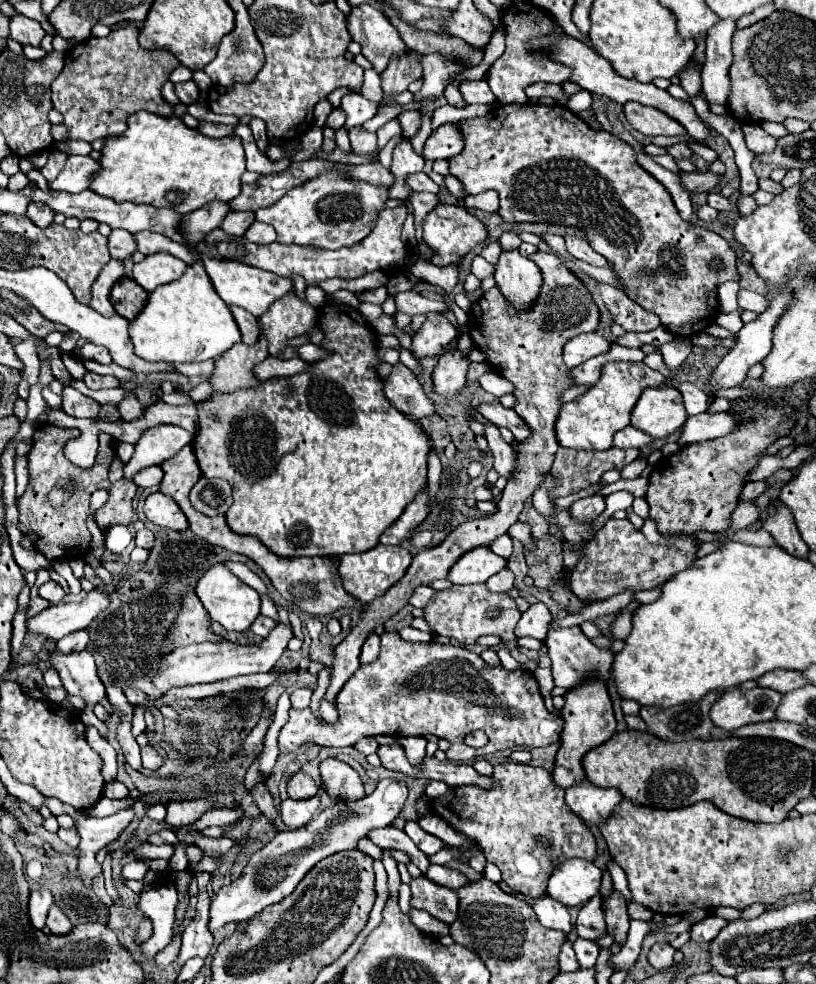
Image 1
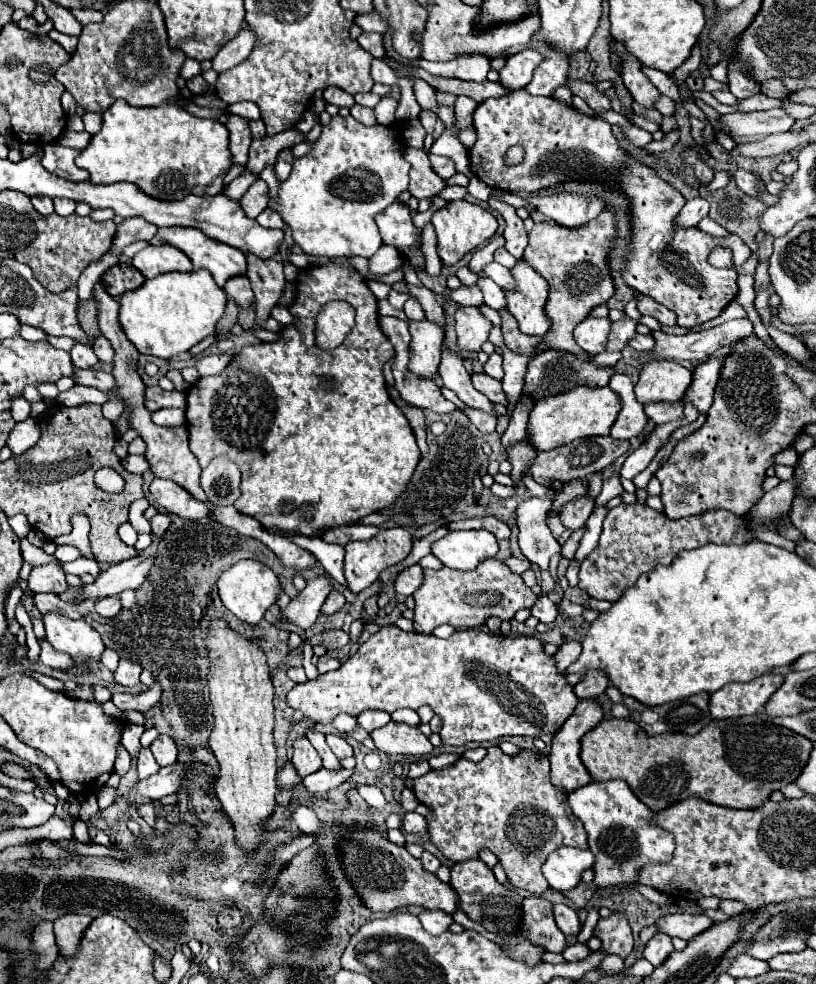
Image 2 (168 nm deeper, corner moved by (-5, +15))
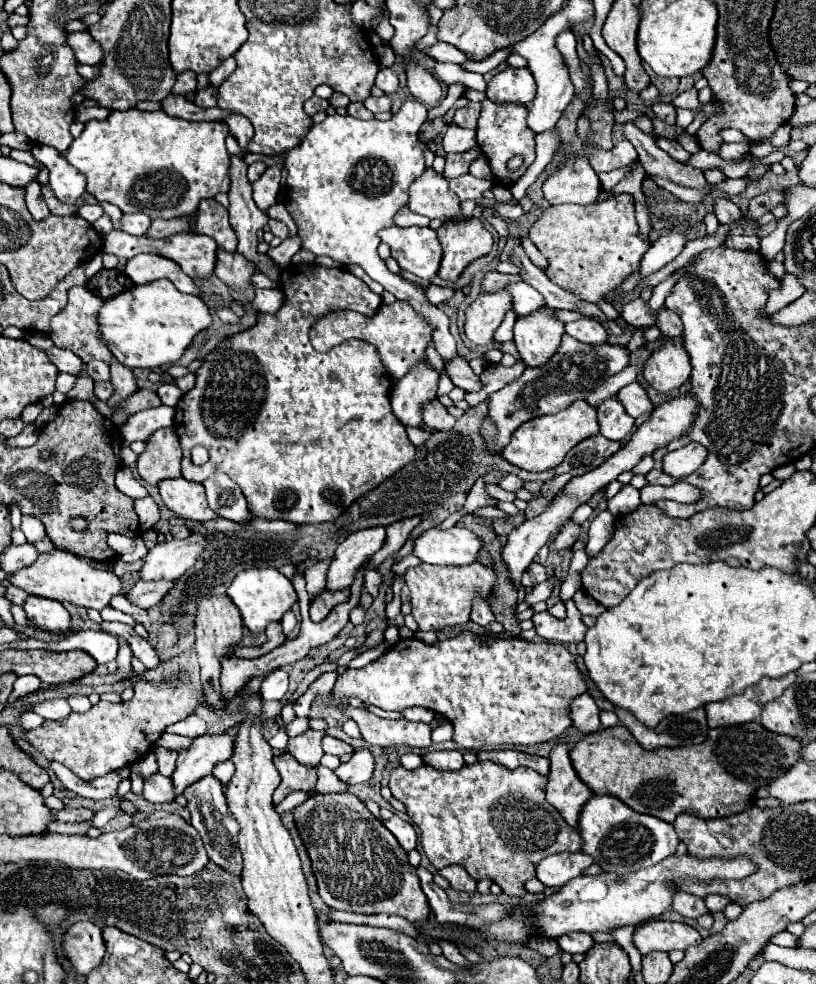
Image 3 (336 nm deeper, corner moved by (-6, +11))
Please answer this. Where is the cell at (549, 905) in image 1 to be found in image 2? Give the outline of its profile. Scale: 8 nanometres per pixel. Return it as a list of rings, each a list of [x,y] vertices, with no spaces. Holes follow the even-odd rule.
[[[559,903],[553,907],[553,913],[555,913],[555,921],[557,921],[557,927],[561,929],[563,935],[579,935],[583,925],[577,917],[577,911]]]

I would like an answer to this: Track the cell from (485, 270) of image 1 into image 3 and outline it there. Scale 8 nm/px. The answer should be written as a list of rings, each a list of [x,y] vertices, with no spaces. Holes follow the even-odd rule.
[[[508,283],[504,289],[508,289],[508,293],[512,293],[512,305],[514,305],[514,311],[518,315],[528,315],[536,309],[540,309],[544,303],[544,297],[532,289],[528,283]]]

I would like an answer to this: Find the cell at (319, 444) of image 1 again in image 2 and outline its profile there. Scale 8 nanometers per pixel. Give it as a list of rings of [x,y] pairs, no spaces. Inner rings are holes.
[[[329,261],[329,263],[319,265],[319,267],[301,269],[295,277],[295,291],[297,291],[295,301],[287,307],[291,311],[291,315],[295,317],[295,321],[291,325],[285,325],[279,331],[277,341],[247,345],[233,355],[231,363],[221,373],[197,379],[195,385],[191,385],[185,393],[187,395],[185,419],[187,419],[187,431],[189,431],[189,449],[197,457],[201,467],[207,467],[207,459],[213,459],[213,457],[223,455],[223,453],[233,463],[239,465],[239,469],[241,469],[241,497],[239,497],[239,501],[235,501],[235,509],[239,513],[257,519],[265,527],[279,527],[279,529],[285,529],[289,533],[299,533],[299,535],[315,535],[313,533],[315,529],[351,525],[351,523],[357,523],[361,517],[365,517],[369,513],[375,513],[383,507],[389,507],[395,501],[395,497],[399,497],[399,493],[403,491],[403,485],[407,485],[407,481],[411,479],[411,473],[415,471],[415,465],[419,463],[421,453],[419,453],[419,447],[415,443],[415,435],[409,427],[409,421],[393,405],[393,401],[389,399],[389,393],[387,393],[387,385],[385,385],[385,379],[383,379],[383,365],[395,353],[391,349],[391,343],[383,337],[383,333],[379,329],[377,299],[369,291],[369,287],[365,285],[365,279],[355,269]],[[335,299],[343,299],[343,301],[347,301],[349,305],[355,307],[357,325],[353,327],[353,331],[345,339],[345,341],[351,341],[351,343],[347,343],[347,345],[343,343],[343,345],[339,345],[337,349],[331,349],[331,351],[321,351],[317,345],[309,345],[309,341],[315,341],[315,317],[317,317],[319,309],[325,305],[325,301],[335,301]]]

